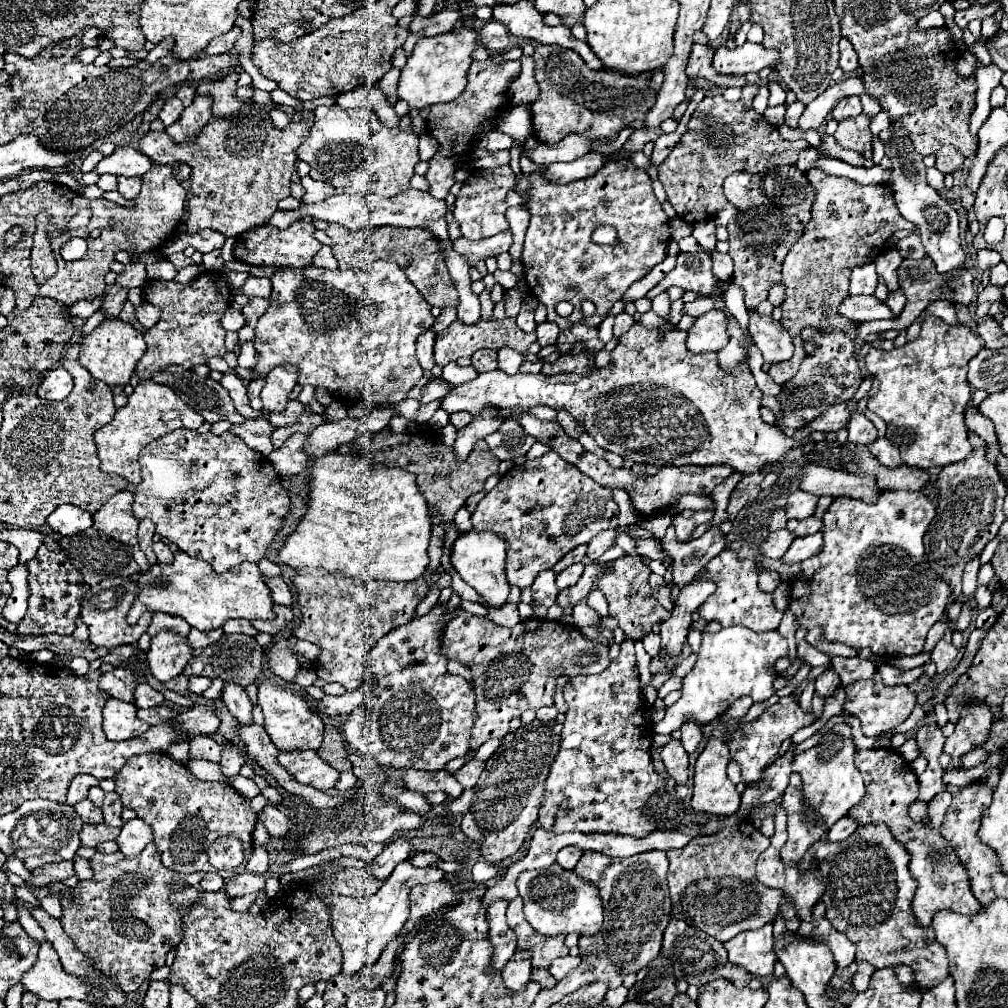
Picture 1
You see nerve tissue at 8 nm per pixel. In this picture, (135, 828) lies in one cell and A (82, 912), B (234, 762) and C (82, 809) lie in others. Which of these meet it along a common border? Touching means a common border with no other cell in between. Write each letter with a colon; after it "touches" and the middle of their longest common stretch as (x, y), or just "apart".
A: touches (137, 854)
B: apart
C: apart

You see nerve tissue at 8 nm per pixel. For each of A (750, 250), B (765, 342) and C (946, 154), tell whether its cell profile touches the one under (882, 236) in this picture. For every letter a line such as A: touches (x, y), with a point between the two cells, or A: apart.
A: touches (804, 227)
B: touches (786, 330)
C: apart

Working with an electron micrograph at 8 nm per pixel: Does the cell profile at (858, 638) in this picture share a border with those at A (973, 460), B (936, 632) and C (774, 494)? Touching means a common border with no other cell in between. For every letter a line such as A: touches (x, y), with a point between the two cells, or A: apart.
A: touches (926, 559)
B: touches (926, 634)
C: touches (796, 573)

